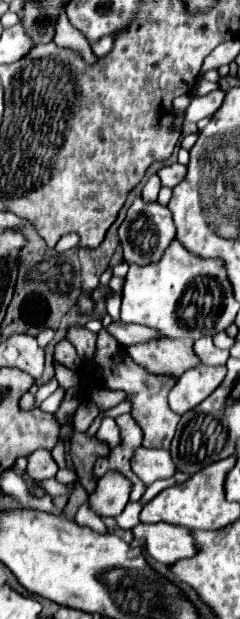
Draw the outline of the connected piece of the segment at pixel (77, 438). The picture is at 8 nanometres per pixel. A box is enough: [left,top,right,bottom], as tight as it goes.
[70,433,108,493]

